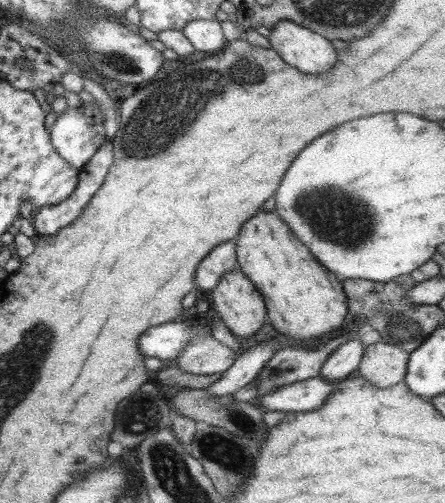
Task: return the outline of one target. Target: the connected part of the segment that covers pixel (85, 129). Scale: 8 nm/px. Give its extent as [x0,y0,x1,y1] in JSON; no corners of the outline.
[50,103,108,169]

